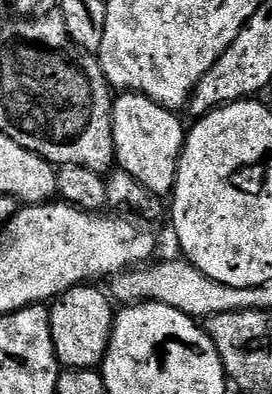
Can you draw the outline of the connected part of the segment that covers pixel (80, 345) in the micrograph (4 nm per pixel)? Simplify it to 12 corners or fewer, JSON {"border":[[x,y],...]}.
{"border":[[94,286],[67,290],[58,352],[98,368],[116,334],[115,303]]}

